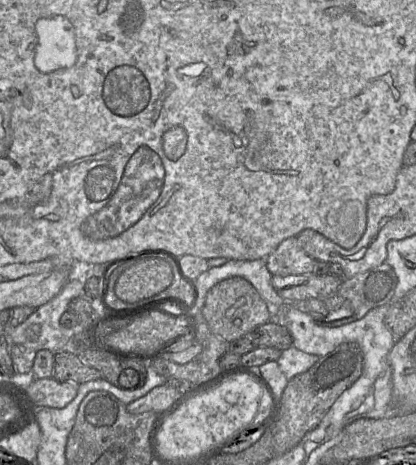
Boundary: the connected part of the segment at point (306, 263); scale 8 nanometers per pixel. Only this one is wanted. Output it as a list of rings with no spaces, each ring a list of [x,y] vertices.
[[[296,237],[282,241],[265,259],[270,273],[279,276],[313,273],[317,262],[302,249]]]

